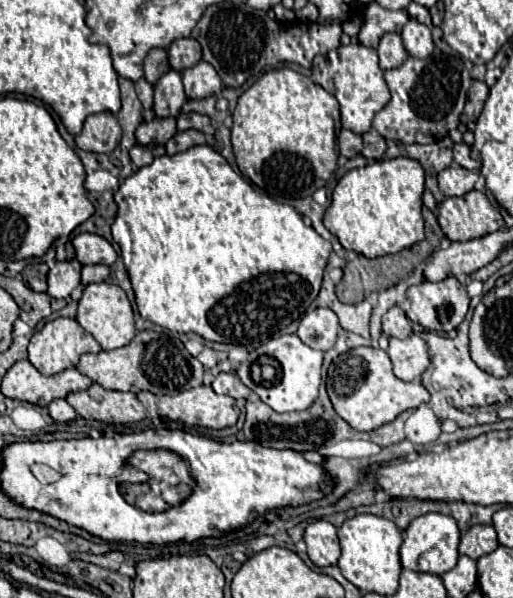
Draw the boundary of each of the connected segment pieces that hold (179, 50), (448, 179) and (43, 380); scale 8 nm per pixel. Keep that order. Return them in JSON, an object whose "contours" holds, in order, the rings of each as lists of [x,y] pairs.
{"contours":[[[[180,38],[180,40],[172,42],[172,46],[168,48],[170,68],[176,72],[182,72],[182,70],[198,64],[200,58],[202,58],[200,44],[194,38]]],[[[452,164],[450,168],[438,174],[438,184],[444,196],[464,196],[474,188],[476,180],[478,180],[476,172],[464,170],[462,166],[456,166],[456,164]]],[[[20,360],[2,378],[2,394],[44,408],[56,398],[66,398],[70,392],[90,388],[90,384],[92,380],[76,368],[68,368],[54,376],[42,376],[30,360]]]]}

